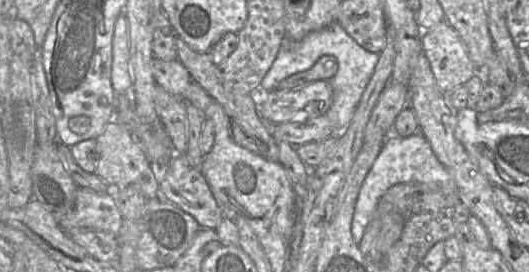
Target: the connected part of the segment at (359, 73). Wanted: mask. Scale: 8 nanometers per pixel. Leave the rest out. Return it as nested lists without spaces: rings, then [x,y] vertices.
[[[334,21],[325,28],[312,31],[301,40],[293,40],[285,36],[274,63],[260,85],[266,90],[274,90],[287,77],[310,69],[323,55],[332,55],[338,62],[337,73],[327,80],[333,89],[333,102],[326,115],[335,132],[345,132],[373,75],[379,54],[370,52],[359,45],[339,22]]]

